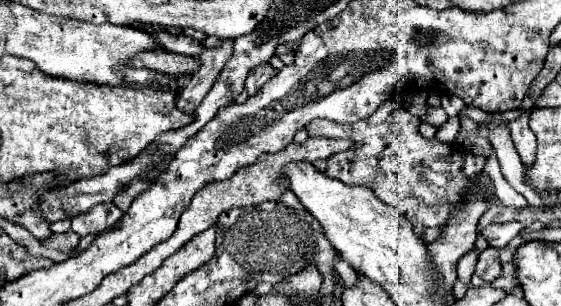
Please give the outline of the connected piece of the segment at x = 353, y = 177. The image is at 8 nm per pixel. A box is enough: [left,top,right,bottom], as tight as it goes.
[306,100,488,244]

